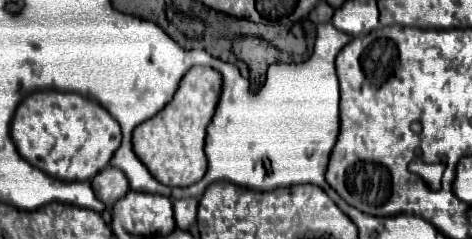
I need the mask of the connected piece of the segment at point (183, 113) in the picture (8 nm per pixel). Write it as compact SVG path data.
M192 67L180 81L170 103L152 119L140 123L132 133L136 157L148 171L168 187L186 187L200 181L206 173L204 137L220 97L222 77L212 67Z

